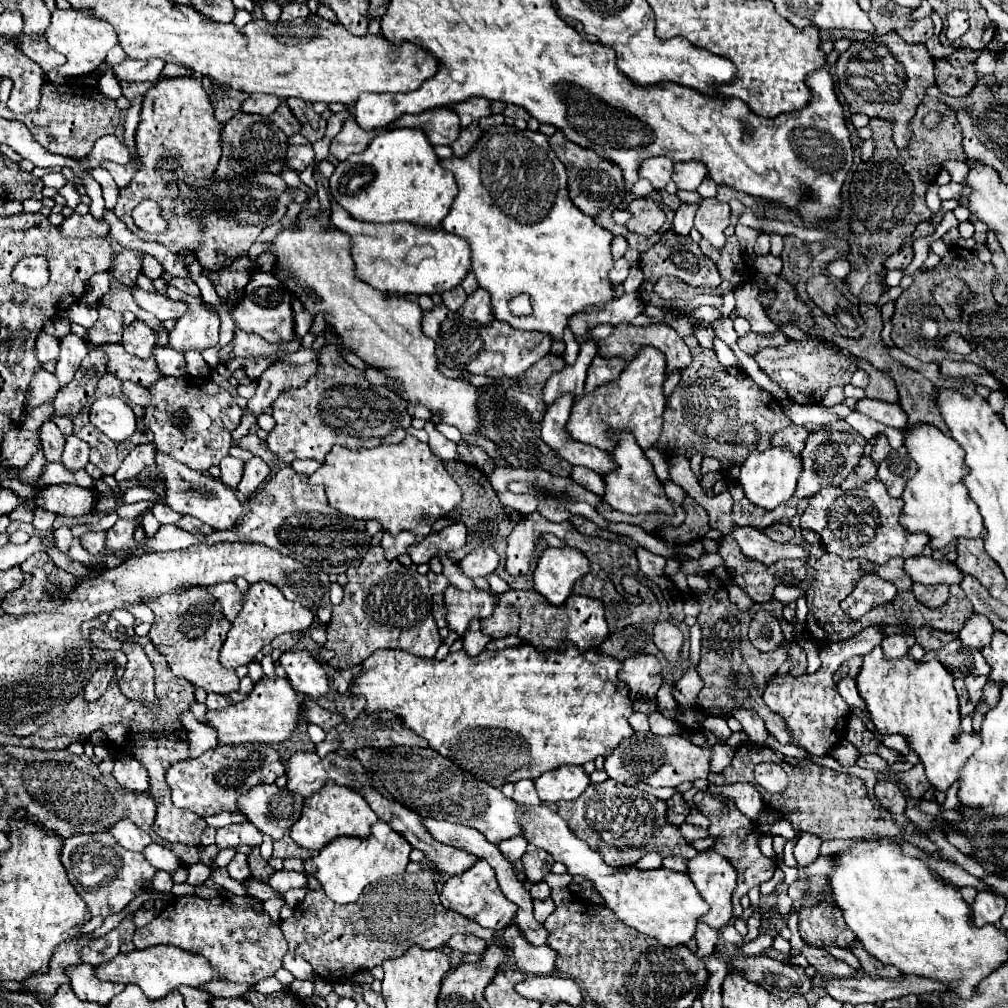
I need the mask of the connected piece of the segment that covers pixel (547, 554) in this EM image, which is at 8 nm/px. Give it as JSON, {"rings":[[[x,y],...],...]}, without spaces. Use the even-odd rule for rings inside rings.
{"rings":[[[546,548],[534,570],[534,590],[540,592],[550,604],[562,604],[578,578],[590,570],[588,558],[576,548]]]}

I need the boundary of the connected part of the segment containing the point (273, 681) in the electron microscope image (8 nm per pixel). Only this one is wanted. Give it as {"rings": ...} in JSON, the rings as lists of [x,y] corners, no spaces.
{"rings":[[[262,678],[254,690],[248,694],[244,702],[230,704],[226,710],[208,710],[206,720],[212,728],[218,730],[218,738],[226,744],[248,744],[262,742],[276,746],[278,742],[286,742],[294,736],[300,718],[304,716],[304,702],[308,696],[294,692],[290,680],[286,678]]]}

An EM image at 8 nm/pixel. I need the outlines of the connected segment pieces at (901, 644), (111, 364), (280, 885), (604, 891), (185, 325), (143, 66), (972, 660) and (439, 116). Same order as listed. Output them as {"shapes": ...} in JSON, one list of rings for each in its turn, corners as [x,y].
{"shapes":[[[[892,634],[892,636],[886,636],[886,640],[882,642],[882,648],[886,658],[900,658],[900,656],[906,656],[914,644],[916,644],[916,638],[910,634]]],[[[98,344],[108,358],[108,372],[114,374],[118,380],[134,380],[136,384],[148,388],[156,380],[162,378],[154,356],[142,360],[138,356],[130,356],[122,344]]],[[[280,870],[280,872],[274,872],[266,882],[268,882],[274,890],[278,890],[278,892],[288,892],[288,890],[292,890],[292,888],[304,886],[304,884],[306,884],[306,874]]],[[[544,804],[526,808],[522,806],[522,820],[526,820],[526,834],[522,836],[528,844],[544,848],[554,856],[556,862],[568,866],[570,874],[584,874],[594,882],[594,888],[602,894],[606,906],[614,910],[614,914],[624,920],[628,926],[638,932],[660,940],[666,946],[690,944],[696,934],[696,926],[700,916],[708,912],[708,904],[700,898],[688,874],[656,868],[656,870],[638,870],[638,868],[610,868],[598,852],[588,848],[586,842],[578,840],[574,832],[570,832],[568,824],[556,814],[550,812]]],[[[188,298],[188,312],[176,326],[170,330],[170,348],[178,352],[186,350],[204,350],[218,344],[220,320],[210,312],[202,298]]],[[[126,58],[118,66],[114,66],[114,76],[118,80],[150,80],[150,82],[154,82],[160,76],[162,68],[164,68],[162,60],[130,60],[130,58]]],[[[958,638],[952,640],[950,644],[942,646],[940,650],[936,650],[934,656],[944,664],[944,668],[954,678],[964,678],[970,674],[978,674],[978,676],[990,674],[990,664],[986,664],[986,660],[982,660],[980,650],[962,646],[962,642]]],[[[432,108],[420,114],[404,114],[388,128],[420,128],[430,144],[452,144],[458,138],[460,122],[450,108]]]]}

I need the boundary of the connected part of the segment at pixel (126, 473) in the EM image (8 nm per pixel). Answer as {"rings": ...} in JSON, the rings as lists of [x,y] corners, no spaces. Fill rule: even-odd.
{"rings":[[[140,444],[136,446],[122,462],[118,472],[114,474],[116,482],[126,482],[140,476],[148,466],[154,464],[154,444]]]}

